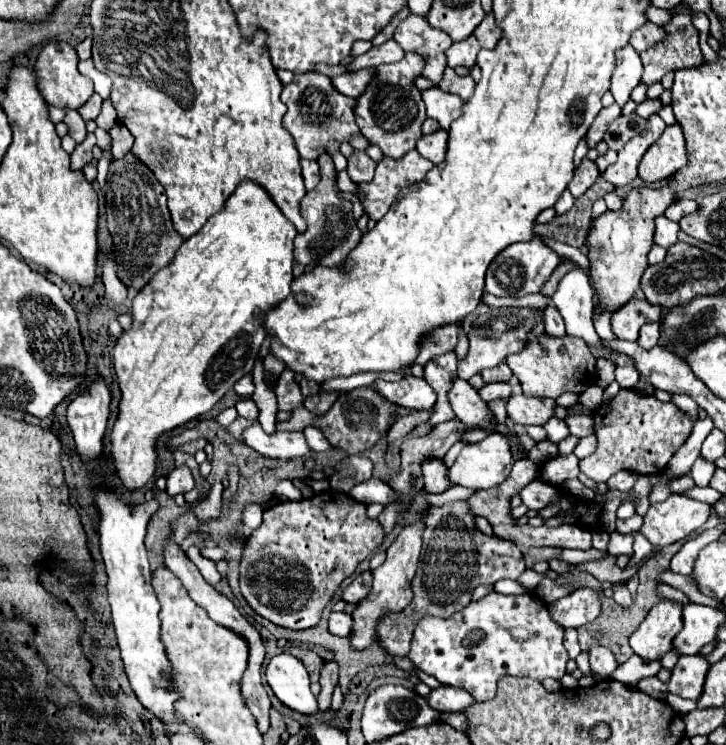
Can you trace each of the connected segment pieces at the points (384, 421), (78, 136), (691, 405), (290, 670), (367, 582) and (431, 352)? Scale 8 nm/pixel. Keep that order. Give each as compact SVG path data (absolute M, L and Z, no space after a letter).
M356 388L352 392L346 392L346 394L338 396L338 400L332 404L332 408L324 416L320 416L320 418L318 416L308 416L306 424L320 428L320 432L324 434L324 438L332 446L338 446L338 448L346 450L348 454L362 456L382 436L386 436L390 426L398 420L398 408L400 406L394 406L392 402L386 402L386 398L382 398L382 394L378 394L372 388Z
M64 110L64 112L66 112L64 124L68 126L68 134L70 134L76 142L82 142L84 136L86 136L86 126L84 126L82 116L80 116L76 110Z
M672 394L671 400L678 408L682 408L682 412L686 412L694 422L698 422L698 404L690 398L690 396L682 394Z
M288 652L276 654L266 666L266 682L288 708L302 714L314 714L318 710L316 696L310 690L308 670L300 658Z
M366 570L362 572L358 578L354 578L354 582L342 592L342 598L350 604L356 604L360 598L366 598L366 594L370 594L370 586L372 586L372 572Z
M458 324L432 330L426 338L422 338L422 350L420 350L418 358L416 358L416 364L424 366L434 356L444 354L446 350L454 350L456 340L458 340Z

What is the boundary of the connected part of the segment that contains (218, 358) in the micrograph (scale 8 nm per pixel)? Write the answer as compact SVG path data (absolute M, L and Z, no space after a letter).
M246 178L238 184L238 188L232 192L232 196L226 200L226 204L222 206L222 210L214 216L208 218L208 222L202 226L202 230L194 236L190 236L188 240L182 242L182 246L178 248L178 254L174 256L174 262L170 262L170 266L164 266L162 270L158 270L158 274L154 274L154 278L138 292L138 296L132 300L132 318L134 324L128 332L124 332L118 338L118 344L114 346L114 368L116 368L116 376L118 376L118 384L122 390L122 400L120 400L120 414L118 420L114 422L112 428L112 460L116 466L118 476L122 478L124 486L134 490L134 488L142 488L154 474L156 470L156 452L154 452L154 444L158 440L158 436L170 428L176 428L180 424L186 424L188 420L208 412L242 376L250 374L258 356L258 350L266 338L266 332L262 328L262 324L252 318L252 312L256 308L260 310L268 310L274 304L278 304L280 300L284 300L290 294L290 282L292 282L292 266L294 266L294 238L298 236L298 230L294 228L294 224L278 210L278 206L274 204L274 200L270 198L270 194L266 194L264 188L258 188L254 180Z

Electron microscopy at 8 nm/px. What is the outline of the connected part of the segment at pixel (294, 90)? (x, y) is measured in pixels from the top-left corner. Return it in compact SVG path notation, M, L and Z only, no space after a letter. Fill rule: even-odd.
M318 72L296 74L293 81L283 87L280 98L288 106L282 124L294 136L300 156L306 160L316 160L322 154L334 156L336 152L340 152L342 142L350 142L352 136L360 134L354 118L356 98L346 98L344 94L338 94L330 78L324 74ZM312 94L314 94L314 104L302 104L304 100L312 98Z

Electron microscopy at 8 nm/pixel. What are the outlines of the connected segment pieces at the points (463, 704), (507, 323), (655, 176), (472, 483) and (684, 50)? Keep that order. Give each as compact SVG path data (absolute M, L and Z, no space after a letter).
M440 686L430 692L428 704L442 712L464 712L474 704L474 698L472 694L466 694L466 690L458 690L454 686Z
M494 308L482 316L478 316L468 332L468 354L458 362L458 378L470 380L474 374L480 374L484 368L498 366L506 356L520 352L524 342L528 340L528 332L532 330L536 316L536 308Z
M680 124L666 126L664 134L654 142L648 152L644 154L638 174L646 182L658 182L670 178L674 172L678 172L682 166L686 166L686 146L684 146L684 134Z
M490 434L476 444L468 444L450 468L450 480L472 490L494 488L504 482L512 470L514 458L508 438Z
M674 14L672 22L664 28L670 36L640 54L644 64L642 82L648 86L660 82L666 72L700 66L704 62L698 46L698 30L692 26L690 14Z

